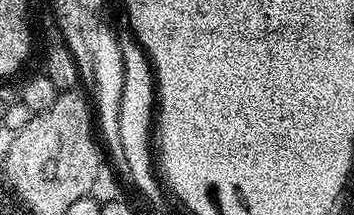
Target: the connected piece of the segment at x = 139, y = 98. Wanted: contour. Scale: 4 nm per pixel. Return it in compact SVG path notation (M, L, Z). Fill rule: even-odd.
M122 25L115 28L115 35L119 45L119 51L123 57L123 103L121 105L121 133L123 135L122 147L126 154L126 163L128 165L129 176L134 177L136 186L142 189L150 189L156 179L150 167L152 161L150 153L150 133L153 134L154 125L154 106L156 103L155 92L155 73L152 72L151 61L148 60L147 52L143 50L131 33L131 30ZM152 125L152 129L151 129Z

